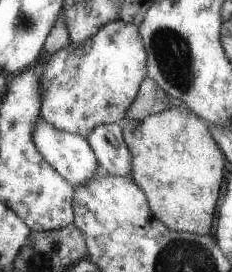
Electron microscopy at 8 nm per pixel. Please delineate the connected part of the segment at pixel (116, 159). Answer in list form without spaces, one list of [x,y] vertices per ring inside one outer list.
[[[121,123],[95,126],[95,129],[87,134],[86,140],[98,165],[107,168],[109,174],[115,176],[128,176],[131,173],[131,154],[123,136]]]

